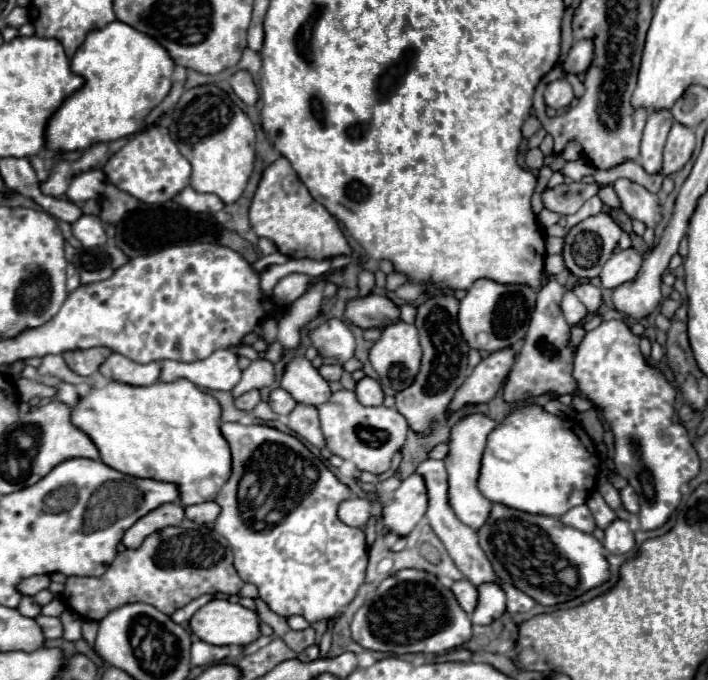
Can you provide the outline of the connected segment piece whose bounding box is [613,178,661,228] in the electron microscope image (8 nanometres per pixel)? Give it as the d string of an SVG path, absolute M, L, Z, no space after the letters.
M627 178L615 180L613 188L621 200L621 208L625 214L629 214L635 220L641 220L649 228L655 226L655 216L661 212L657 194L645 190L641 184Z

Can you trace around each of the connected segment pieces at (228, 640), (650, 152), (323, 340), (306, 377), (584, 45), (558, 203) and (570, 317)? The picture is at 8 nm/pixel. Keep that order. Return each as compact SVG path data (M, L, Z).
M211 600L189 620L191 632L213 646L247 646L259 638L259 618L253 610L229 600Z
M649 110L649 118L641 140L641 156L639 156L641 166L649 174L657 174L661 170L661 154L671 126L673 126L671 110Z
M329 318L329 322L309 332L309 340L323 358L337 358L341 364L353 358L355 338L343 320Z
M295 356L285 364L281 388L287 390L297 402L311 406L319 406L331 396L327 380L321 378L317 368L313 368L305 356Z
M591 40L577 42L577 44L569 50L567 58L565 58L559 66L555 66L543 80L549 84L549 82L553 82L553 80L565 78L565 74L569 74L569 72L581 76L581 74L589 68L591 60L593 60L593 42L591 42Z
M571 182L571 184L561 184L557 188L547 188L543 192L541 200L549 212L557 212L561 216L571 216L583 206L583 202L587 198L595 196L597 190L599 190L597 184Z
M565 290L561 300L561 310L565 314L567 324L579 324L587 316L587 308L583 306L583 302L579 302L579 298L571 290Z

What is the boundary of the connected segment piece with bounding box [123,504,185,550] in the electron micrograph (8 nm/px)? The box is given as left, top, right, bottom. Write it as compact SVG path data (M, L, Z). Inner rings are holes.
M163 504L135 522L123 536L123 544L127 548L139 548L143 540L167 526L179 526L185 518L185 508L181 504Z

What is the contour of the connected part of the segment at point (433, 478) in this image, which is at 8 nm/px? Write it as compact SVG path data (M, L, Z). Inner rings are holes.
M428 460L421 462L416 472L420 474L424 481L425 486L427 486L427 496L429 496L429 508L427 508L427 522L429 526L433 528L433 532L439 536L439 540L445 544L449 556L453 558L455 566L463 572L463 576L479 586L483 582L499 582L499 578L495 576L493 568L491 568L491 562L487 560L487 556L483 554L483 550L479 548L479 542L477 542L477 532L469 526L465 526L463 522L459 522L455 518L455 512L451 510L451 504L449 504L449 498L447 498L447 470L445 470L445 464L443 460L433 460L429 462L429 471L427 471Z

